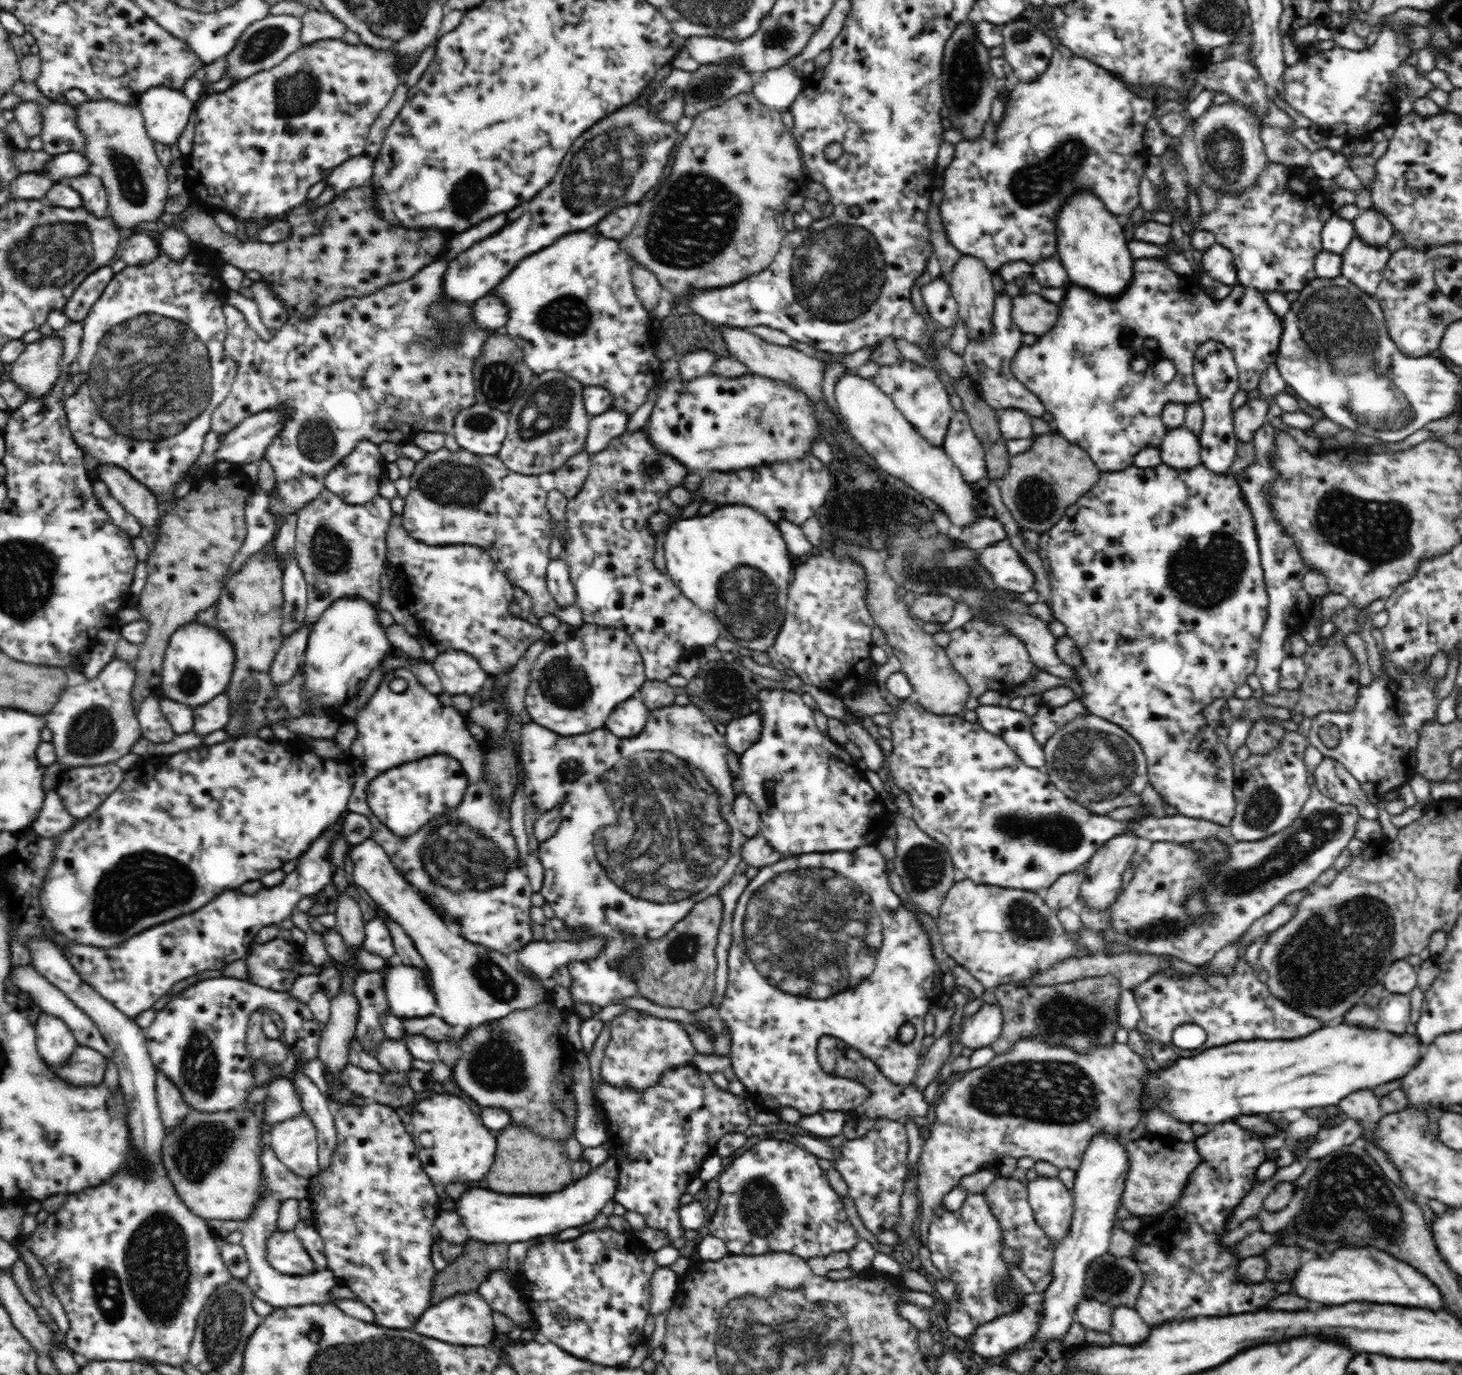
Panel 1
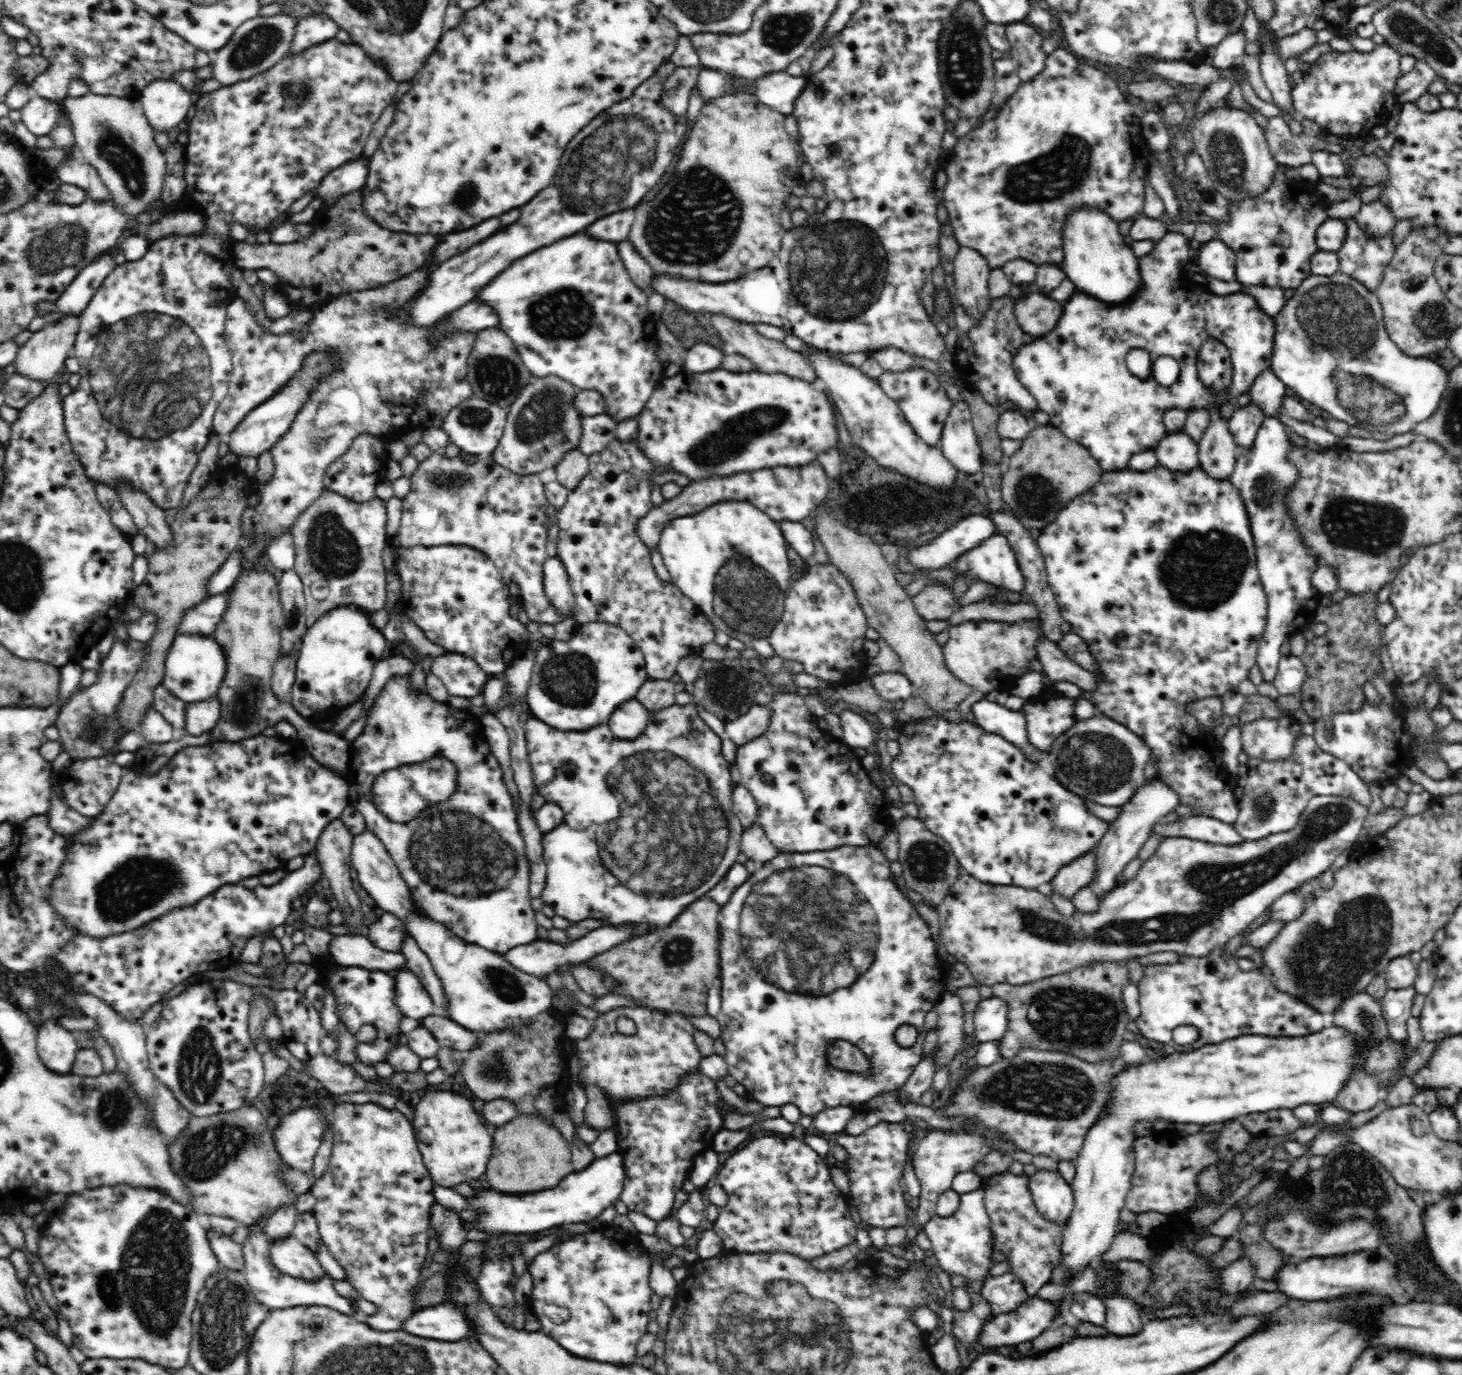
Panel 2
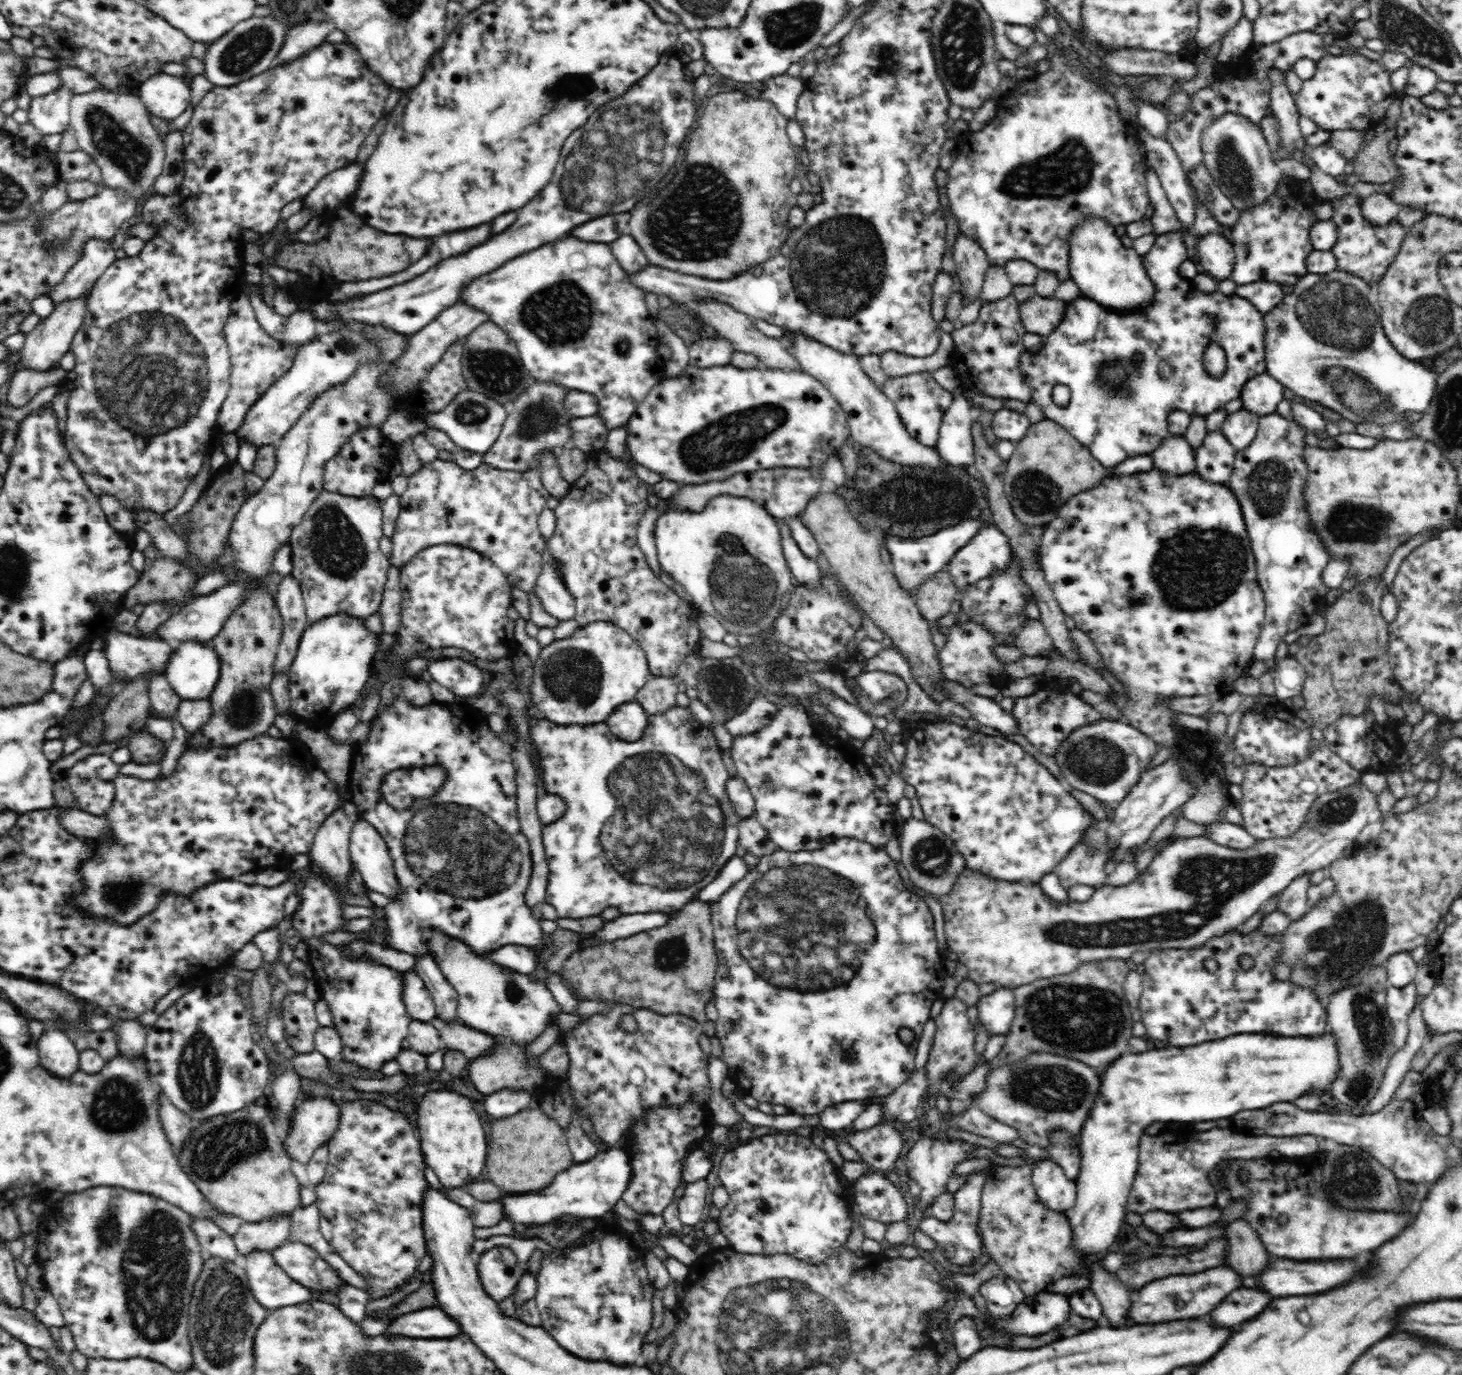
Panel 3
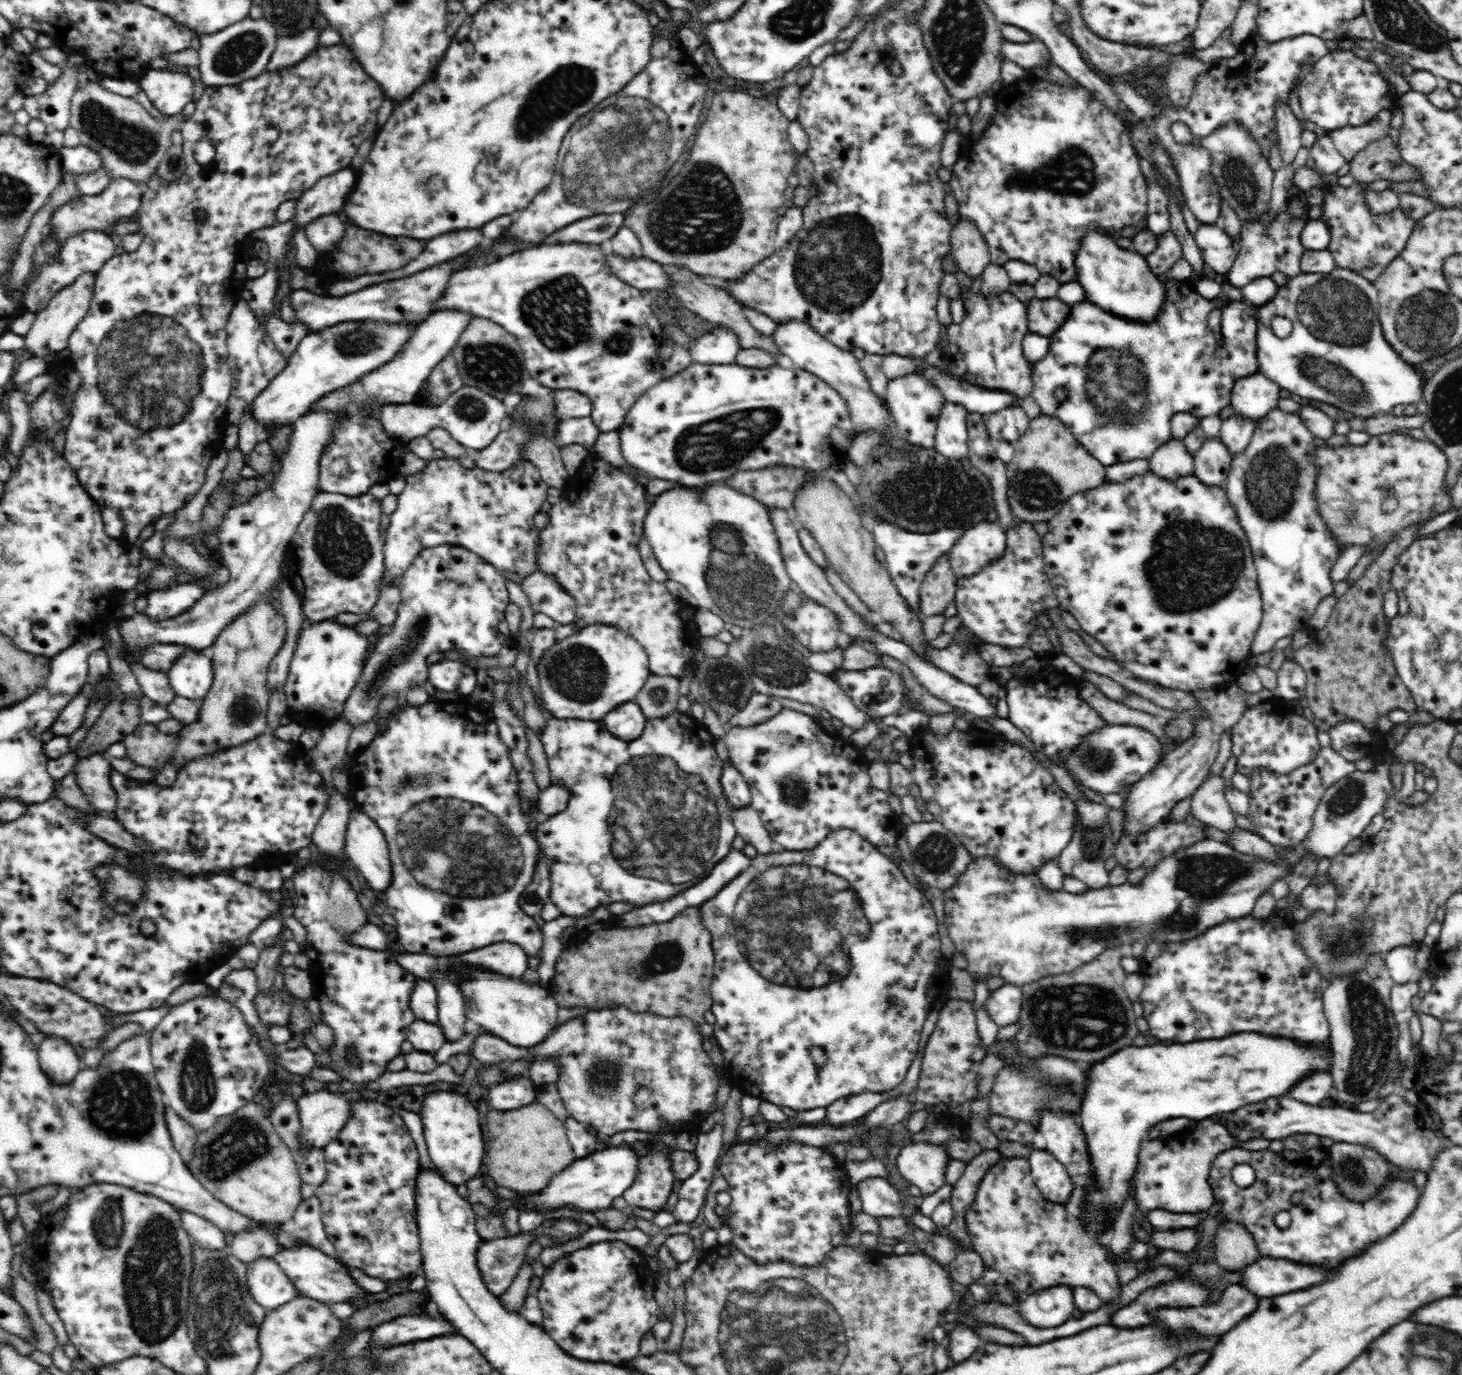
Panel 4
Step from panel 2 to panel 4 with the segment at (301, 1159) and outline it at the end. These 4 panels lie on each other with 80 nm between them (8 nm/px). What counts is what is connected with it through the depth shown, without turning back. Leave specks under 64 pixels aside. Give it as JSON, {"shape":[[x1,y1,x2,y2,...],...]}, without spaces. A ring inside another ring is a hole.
{"shape":[[321,1089,315,1093,305,1093,297,1100,300,1117,299,1144,309,1149,322,1149,331,1143,338,1135,342,1127,347,1123,351,1115,352,1100,346,1100,340,1093,326,1089]]}

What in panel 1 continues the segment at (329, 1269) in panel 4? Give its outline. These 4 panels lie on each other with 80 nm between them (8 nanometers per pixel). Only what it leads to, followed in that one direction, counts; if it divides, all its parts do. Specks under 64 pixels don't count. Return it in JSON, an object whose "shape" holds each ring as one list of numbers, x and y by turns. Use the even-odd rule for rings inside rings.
{"shape":[[274,1231,266,1243,266,1260,277,1272,289,1276,308,1276,314,1271,314,1261,302,1246,298,1235,292,1231]]}

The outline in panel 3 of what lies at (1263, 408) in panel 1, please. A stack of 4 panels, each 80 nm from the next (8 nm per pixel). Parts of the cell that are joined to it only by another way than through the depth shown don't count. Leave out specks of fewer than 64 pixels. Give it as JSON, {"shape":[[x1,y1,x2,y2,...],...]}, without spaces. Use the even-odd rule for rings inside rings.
{"shape":[[1241,408,1227,415,1220,431,1228,438,1232,447,1240,453,1256,436,1260,419,1260,415]]}

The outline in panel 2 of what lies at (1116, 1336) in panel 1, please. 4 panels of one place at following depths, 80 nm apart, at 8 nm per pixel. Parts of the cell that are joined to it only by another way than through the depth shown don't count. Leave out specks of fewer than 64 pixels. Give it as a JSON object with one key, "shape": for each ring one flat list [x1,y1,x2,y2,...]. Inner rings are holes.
{"shape":[[1102,1296,1106,1306,1106,1322,1103,1327,1114,1336,1134,1336,1143,1332,1145,1320,1140,1306,1128,1296]]}

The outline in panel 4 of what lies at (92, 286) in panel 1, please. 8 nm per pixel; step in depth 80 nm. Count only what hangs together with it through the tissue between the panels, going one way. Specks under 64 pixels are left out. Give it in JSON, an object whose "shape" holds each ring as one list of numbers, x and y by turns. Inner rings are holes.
{"shape":[[80,232,68,240,64,240,64,244,58,246,58,256,44,264,40,268,40,272,32,278,32,282,26,286,23,295,23,304,25,310,38,312,42,306,46,306,47,302,62,288,66,288,68,284,74,284,78,276,82,276,84,272,100,272,100,268,116,255,116,245,109,235,98,235,94,232]]}

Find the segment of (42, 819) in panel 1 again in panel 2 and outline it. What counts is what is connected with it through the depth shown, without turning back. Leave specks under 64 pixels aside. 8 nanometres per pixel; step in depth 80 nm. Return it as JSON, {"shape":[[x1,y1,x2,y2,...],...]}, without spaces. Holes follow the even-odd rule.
{"shape":[[52,796,50,810,48,810,48,827,54,833,72,836,84,828,88,828,94,817,82,816,78,812,70,809,63,801,62,796]]}

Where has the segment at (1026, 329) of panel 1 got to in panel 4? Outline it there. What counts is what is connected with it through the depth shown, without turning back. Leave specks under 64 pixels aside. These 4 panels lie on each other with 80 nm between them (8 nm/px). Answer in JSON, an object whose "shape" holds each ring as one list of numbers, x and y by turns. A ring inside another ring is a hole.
{"shape":[[1034,297,1027,303,1029,333,1049,337,1064,325,1070,316,1070,306,1056,298,1038,300]]}

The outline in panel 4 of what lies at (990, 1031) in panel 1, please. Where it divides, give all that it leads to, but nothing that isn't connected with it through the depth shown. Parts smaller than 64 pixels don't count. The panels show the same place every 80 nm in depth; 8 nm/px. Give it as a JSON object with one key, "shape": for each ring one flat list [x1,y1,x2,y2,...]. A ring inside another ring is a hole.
{"shape":[[1004,984,990,992,984,1008,994,1024,1000,1028,1017,1022,1022,1006,1022,989,1013,984]]}

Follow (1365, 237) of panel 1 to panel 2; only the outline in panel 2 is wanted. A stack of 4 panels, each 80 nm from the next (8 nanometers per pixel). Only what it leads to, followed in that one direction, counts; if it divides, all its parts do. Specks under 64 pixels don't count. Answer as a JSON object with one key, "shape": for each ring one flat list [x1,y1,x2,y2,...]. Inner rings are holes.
{"shape":[[1379,199,1371,203,1362,203,1355,219,1368,236,1390,234,1397,221,1392,211]]}

